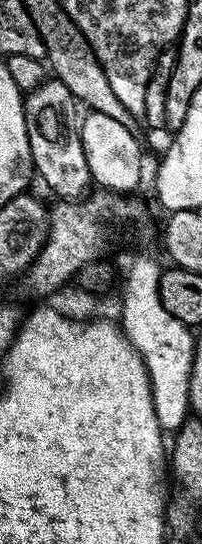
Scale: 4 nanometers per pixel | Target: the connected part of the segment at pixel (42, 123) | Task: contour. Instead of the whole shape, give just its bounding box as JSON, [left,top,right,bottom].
[23,78,92,201]

